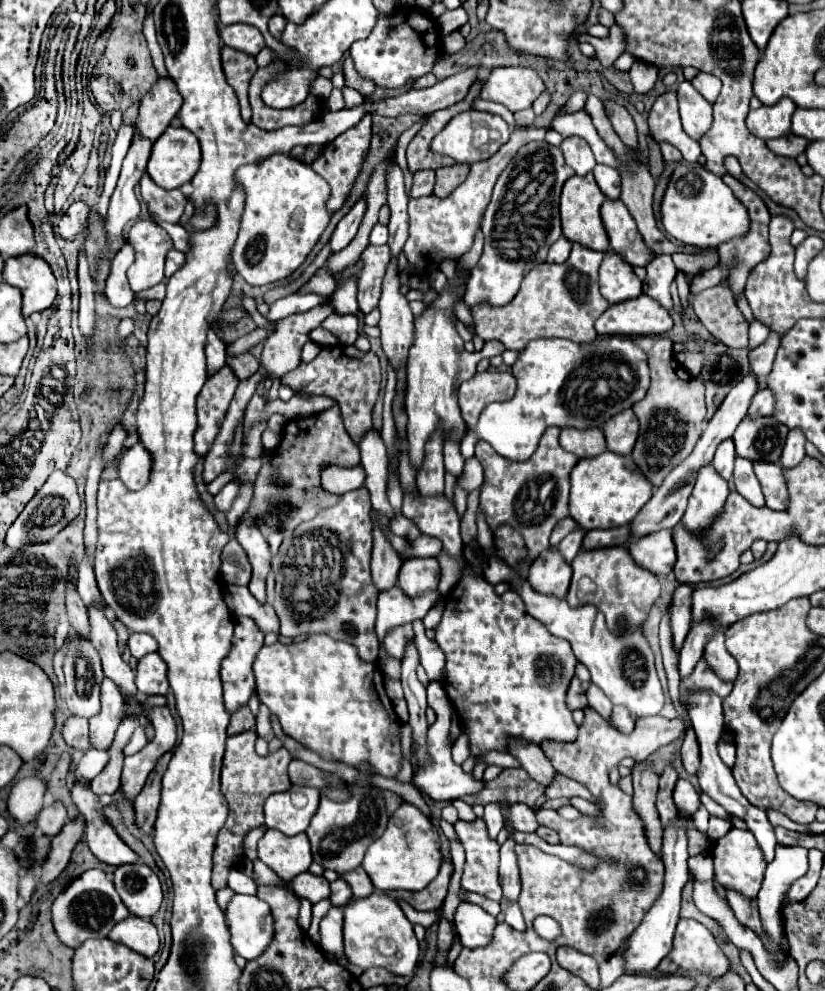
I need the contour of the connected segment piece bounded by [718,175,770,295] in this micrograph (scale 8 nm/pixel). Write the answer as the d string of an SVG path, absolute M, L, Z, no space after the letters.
M724 175L722 181L732 189L734 197L738 197L738 201L748 209L748 215L750 215L750 231L748 231L748 235L744 235L744 237L736 237L736 241L726 241L724 245L718 247L720 263L734 263L734 265L736 265L736 267L732 269L732 273L730 273L730 277L728 277L726 283L730 285L730 289L732 289L734 295L740 295L740 293L744 291L746 277L748 277L750 269L752 269L754 265L758 265L760 261L764 261L764 259L770 255L770 243L768 243L768 223L770 223L770 213L768 213L764 201L762 201L752 189L744 187L740 181L736 181L736 179L730 177L730 175Z

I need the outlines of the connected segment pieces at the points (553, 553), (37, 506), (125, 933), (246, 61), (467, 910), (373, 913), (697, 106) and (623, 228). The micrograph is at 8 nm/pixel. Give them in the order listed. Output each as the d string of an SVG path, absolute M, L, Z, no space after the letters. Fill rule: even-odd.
M556 547L540 553L540 557L536 557L530 567L530 585L544 595L566 597L570 579L572 569L564 557L560 557L560 551Z
M54 471L46 479L42 489L30 499L30 503L24 507L24 511L18 515L18 519L12 523L12 527L8 529L6 545L16 551L16 549L22 549L26 545L44 543L44 541L52 539L80 513L80 507L82 507L82 503L80 503L74 479L70 475L66 475L64 471Z
M128 915L124 921L114 925L114 929L108 933L108 939L116 943L124 943L126 947L134 949L136 953L148 959L154 957L160 949L156 927L148 919L140 919L132 915Z
M224 47L222 49L222 55L224 55L224 75L226 75L226 81L228 85L234 89L238 101L240 101L240 113L242 113L242 119L244 123L250 123L250 103L248 103L248 85L250 85L250 79L252 75L256 73L258 65L254 61L252 55L246 55L246 53L240 53L236 49L230 49L230 47Z
M460 903L456 909L456 927L462 939L462 945L468 949L478 949L492 941L494 927L498 925L496 917L488 915L484 909L472 903Z
M372 893L364 899L350 901L344 907L344 953L350 963L362 967L364 971L370 967L386 967L398 975L412 975L418 961L420 945L414 935L412 923L404 917L398 903L390 899L386 893ZM380 937L388 937L396 943L396 955L392 957L380 955L380 951L376 949L376 941Z
M680 85L676 93L684 131L694 141L700 141L700 137L712 127L712 105L692 85Z
M606 199L602 205L602 221L610 239L612 251L622 255L622 259L632 267L646 267L656 253L646 247L642 235L636 229L636 221L628 213L626 205L616 199Z

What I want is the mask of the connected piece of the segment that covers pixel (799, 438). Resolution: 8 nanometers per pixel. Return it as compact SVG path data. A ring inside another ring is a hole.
M794 429L788 433L788 439L786 439L786 445L784 445L784 451L782 451L782 457L780 457L780 465L784 469L790 469L790 467L796 467L802 459L804 459L804 435L800 433L800 429Z

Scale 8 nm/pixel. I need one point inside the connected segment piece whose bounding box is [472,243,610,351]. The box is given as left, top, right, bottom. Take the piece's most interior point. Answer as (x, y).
(563, 300)

